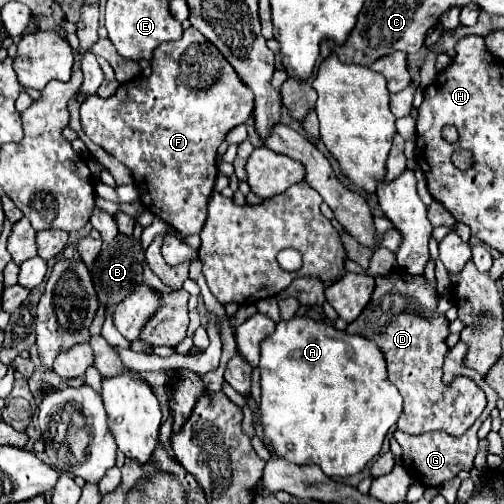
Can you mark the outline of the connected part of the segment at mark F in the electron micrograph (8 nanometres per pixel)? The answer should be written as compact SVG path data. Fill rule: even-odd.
M194 28L184 30L182 38L176 42L160 44L152 54L150 68L150 76L138 76L136 80L120 84L116 94L110 98L100 98L98 94L88 96L80 104L82 130L94 144L108 150L132 172L140 202L152 214L184 236L198 234L206 222L206 206L218 176L216 150L234 126L244 124L250 118L252 94L248 88L244 88L242 80L218 52L218 48Z

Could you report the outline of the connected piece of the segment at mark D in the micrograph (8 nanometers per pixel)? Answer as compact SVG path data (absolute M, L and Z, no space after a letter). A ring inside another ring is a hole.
M392 270L386 276L376 276L376 290L364 312L348 324L346 332L360 334L376 342L388 362L390 380L404 398L404 410L398 418L398 430L406 434L424 434L444 430L452 436L464 434L486 408L484 392L468 378L462 378L462 392L448 392L442 384L442 362L448 352L446 336L448 320L436 312L436 290L428 288L422 276L408 276L404 270ZM390 300L406 300L416 310L402 310L394 314Z

